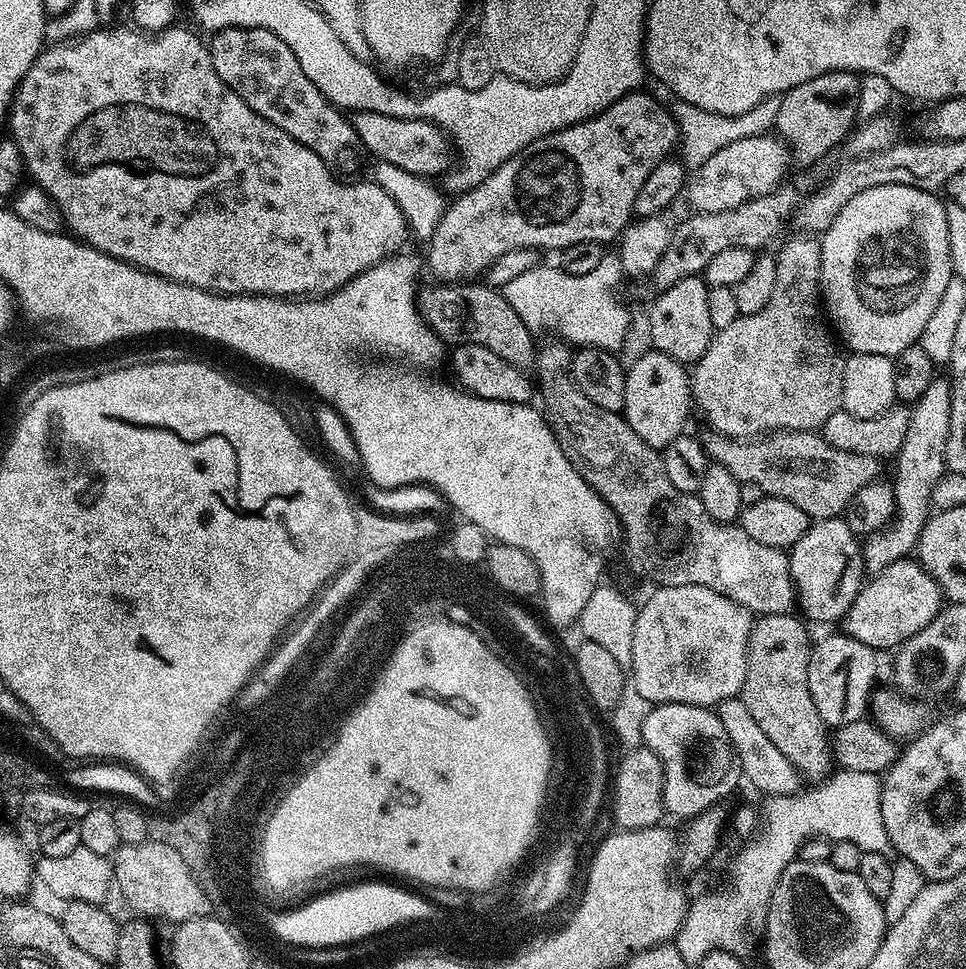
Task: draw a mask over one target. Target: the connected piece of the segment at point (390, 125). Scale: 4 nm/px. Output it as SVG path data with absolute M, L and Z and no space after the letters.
M367 110L357 111L355 115L351 121L360 135L361 148L369 157L377 156L381 164L393 164L410 175L435 178L453 163L454 148L449 137L431 120L403 120L401 116L384 116Z

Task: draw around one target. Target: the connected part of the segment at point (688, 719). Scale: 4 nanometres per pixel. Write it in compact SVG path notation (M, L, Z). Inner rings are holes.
M657 704L649 707L646 714L646 720L642 722L642 734L640 735L643 747L649 748L654 754L658 754L658 762L662 762L662 798L664 799L664 811L669 817L684 816L683 818L691 818L705 811L707 808L719 805L720 800L724 800L736 788L736 783L741 783L740 763L736 757L736 751L732 748L730 738L726 738L726 726L722 726L719 715L711 707L699 708L693 704Z

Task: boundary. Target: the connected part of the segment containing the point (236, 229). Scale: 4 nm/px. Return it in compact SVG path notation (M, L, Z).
M173 26L165 32L145 34L124 27L95 30L71 42L45 47L17 86L6 121L7 127L12 127L10 136L18 146L27 175L32 175L36 179L33 180L35 187L41 188L57 204L65 225L69 229L72 227L71 231L83 243L113 256L115 260L123 260L126 264L143 268L145 272L155 272L157 276L178 284L201 288L204 292L285 298L312 298L317 294L337 292L360 272L373 268L403 249L400 247L410 239L410 229L390 194L375 182L345 182L324 165L314 150L302 146L302 142L290 138L290 134L278 130L278 126L266 122L266 118L254 114L254 110L250 110L250 106L246 106L246 102L242 102L242 98L238 98L222 78L218 78L209 45L205 41L203 44L190 29Z

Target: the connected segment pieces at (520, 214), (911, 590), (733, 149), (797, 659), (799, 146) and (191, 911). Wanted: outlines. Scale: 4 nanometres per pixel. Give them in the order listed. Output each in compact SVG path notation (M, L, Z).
M644 90L629 92L604 112L579 124L551 132L511 156L469 192L461 192L447 205L430 237L428 268L440 282L468 282L483 273L502 254L516 248L555 250L594 240L615 241L633 215L635 198L658 164L663 152L677 147L676 119Z
M905 558L890 562L886 570L875 573L865 583L844 616L842 632L871 648L892 650L918 634L940 613L941 607L942 593L936 579L920 565L919 559Z
M765 134L730 142L730 146L722 146L722 150L706 158L706 162L691 173L692 181L686 184L688 200L696 207L693 209L700 212L721 212L736 208L747 200L755 200L773 191L783 181L780 179L784 176L787 164L790 164L789 153L775 135Z
M795 615L761 616L752 625L748 639L748 661L746 682L742 699L746 710L750 710L762 726L766 738L782 750L808 782L820 782L833 771L834 757L830 743L830 729L822 722L814 698L810 698L808 667L812 644L808 640L805 621Z
M824 72L781 95L774 117L779 139L789 148L791 159L810 166L824 157L847 134L856 120L856 99L860 95L859 75L853 72Z
M160 840L121 844L111 863L115 887L120 887L125 902L136 911L133 913L141 917L151 918L153 921L169 920L169 925L175 926L190 918L202 918L212 912L210 900L194 878L190 866L182 862L177 851Z

